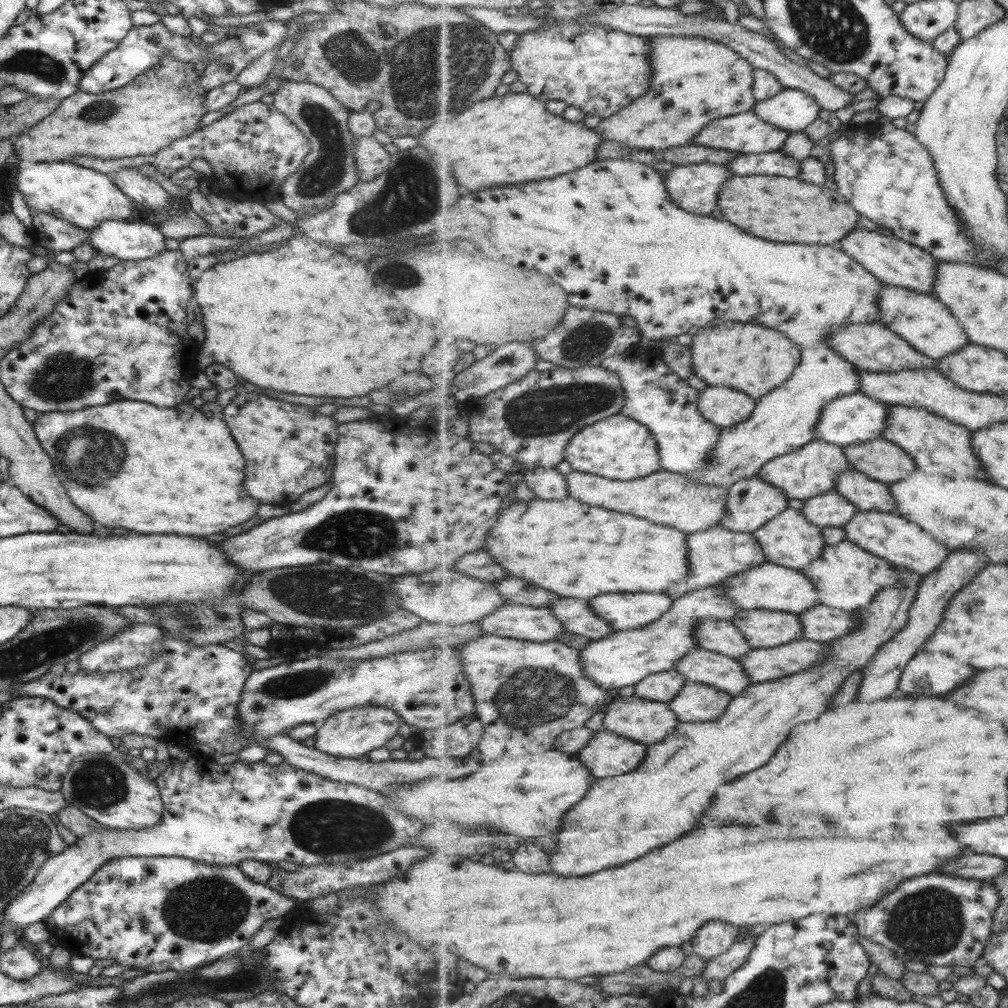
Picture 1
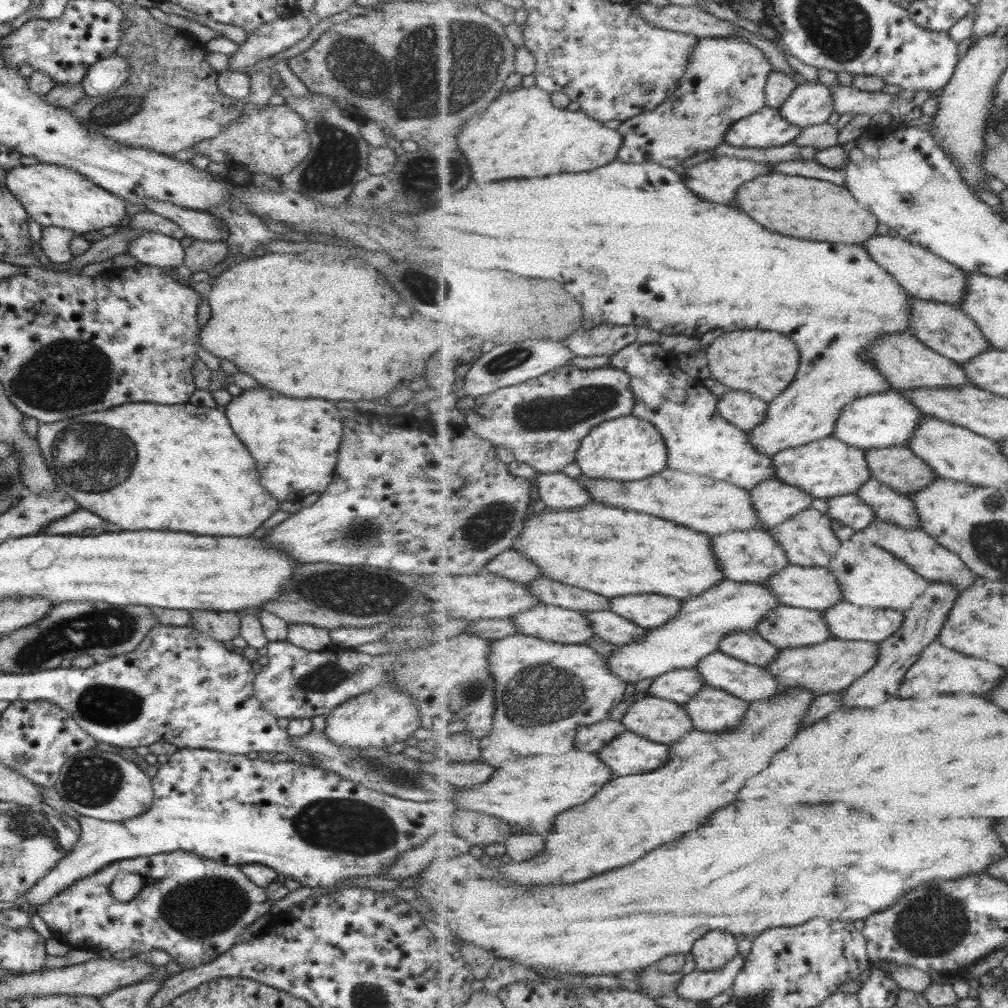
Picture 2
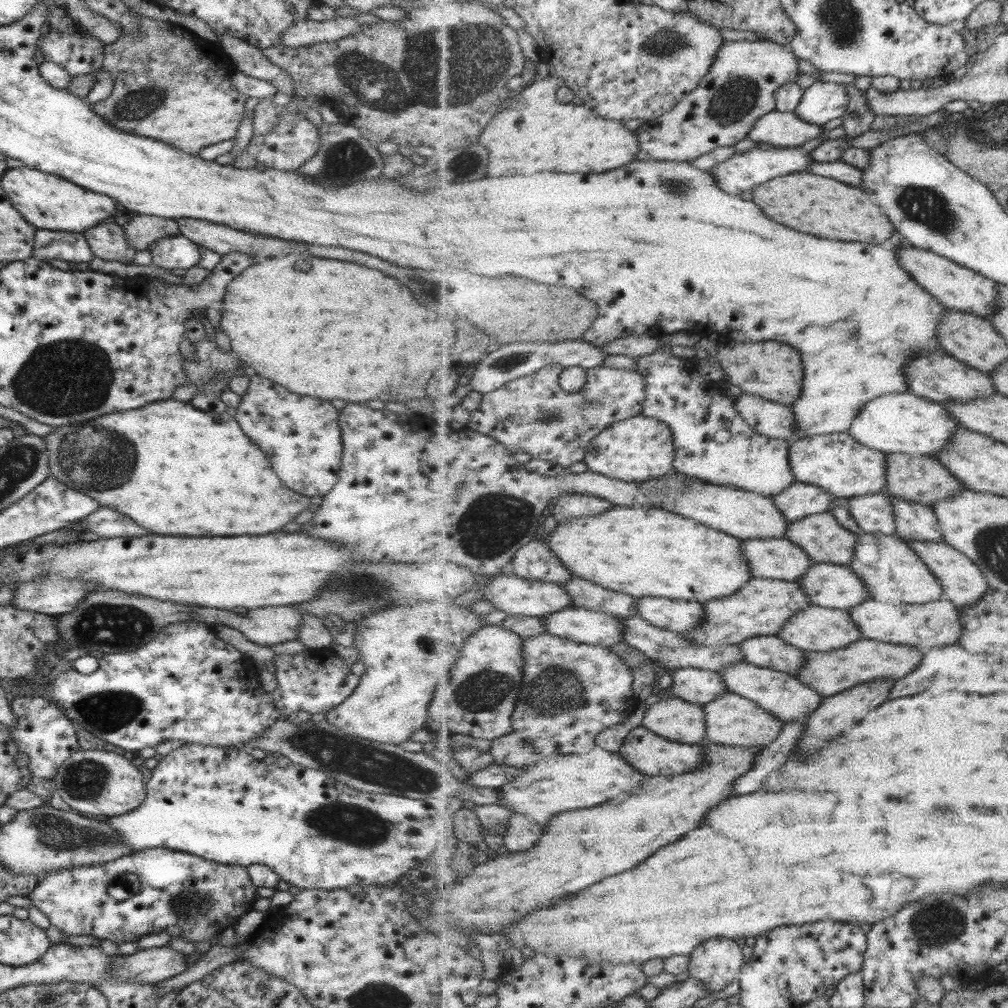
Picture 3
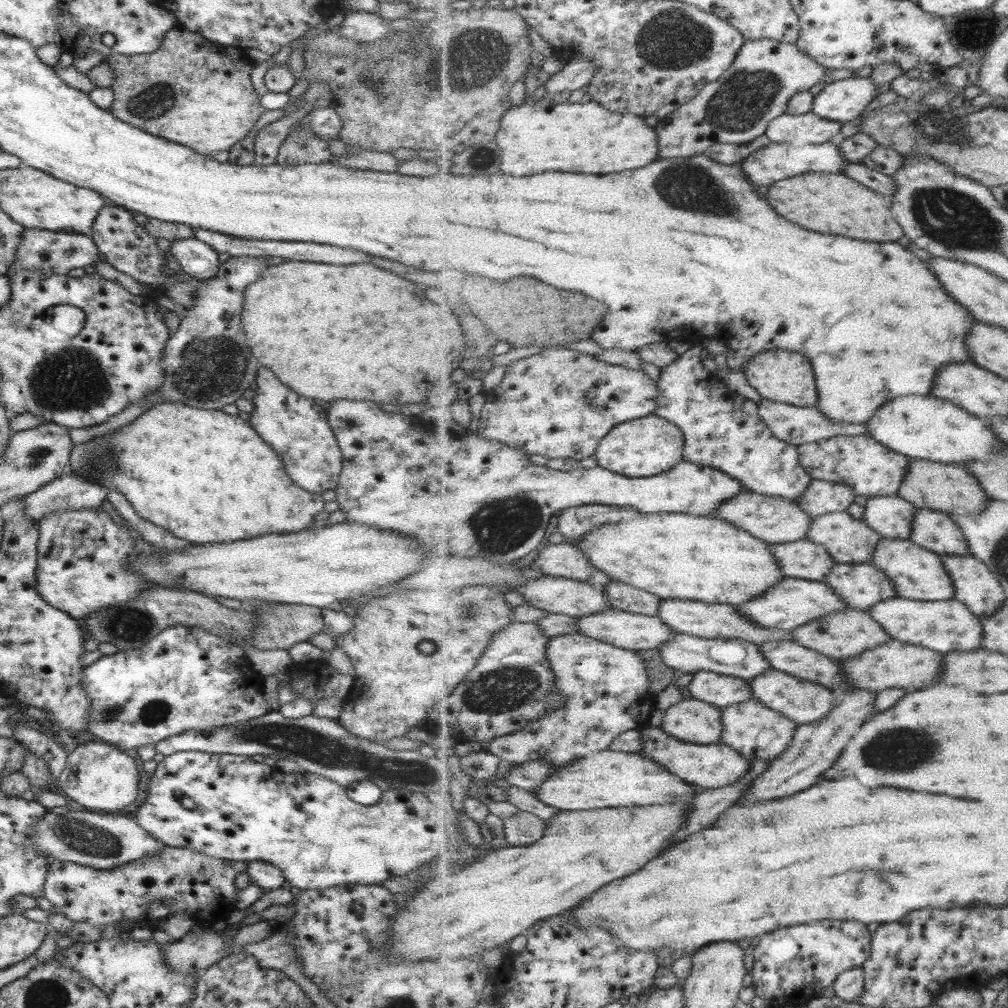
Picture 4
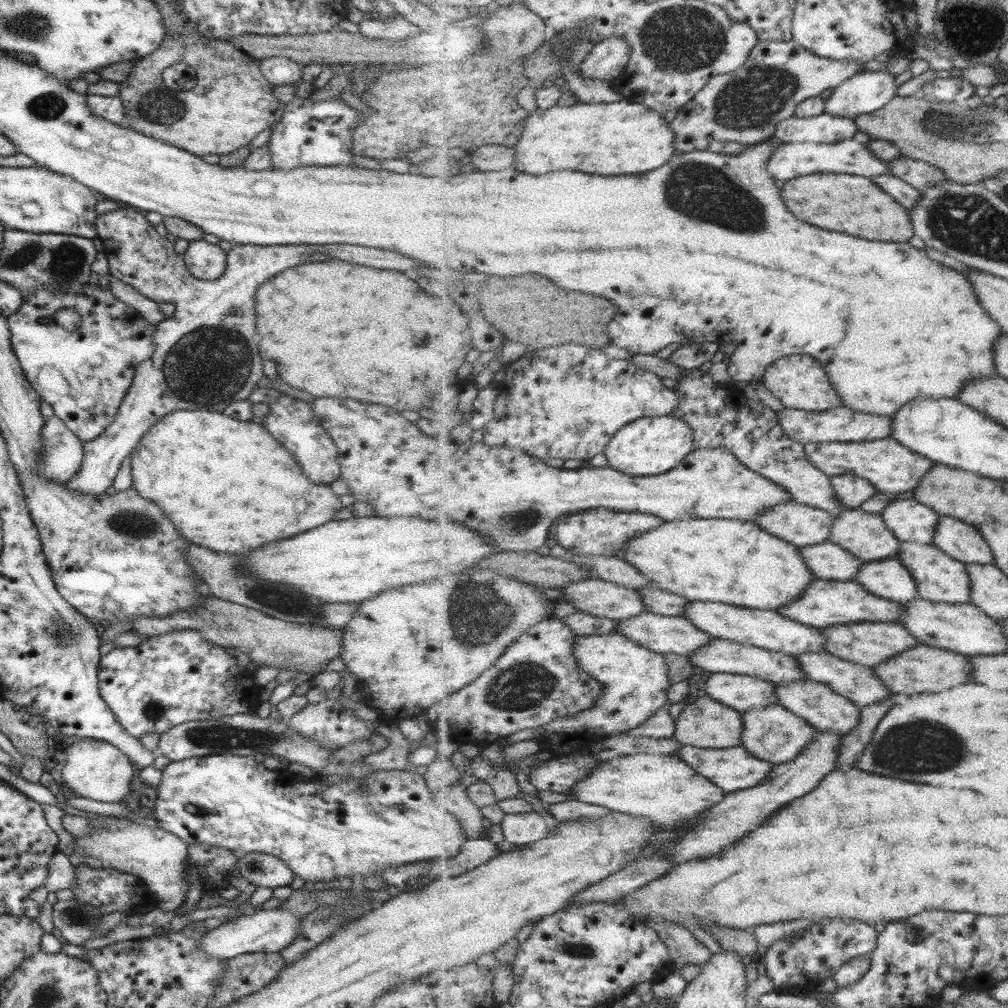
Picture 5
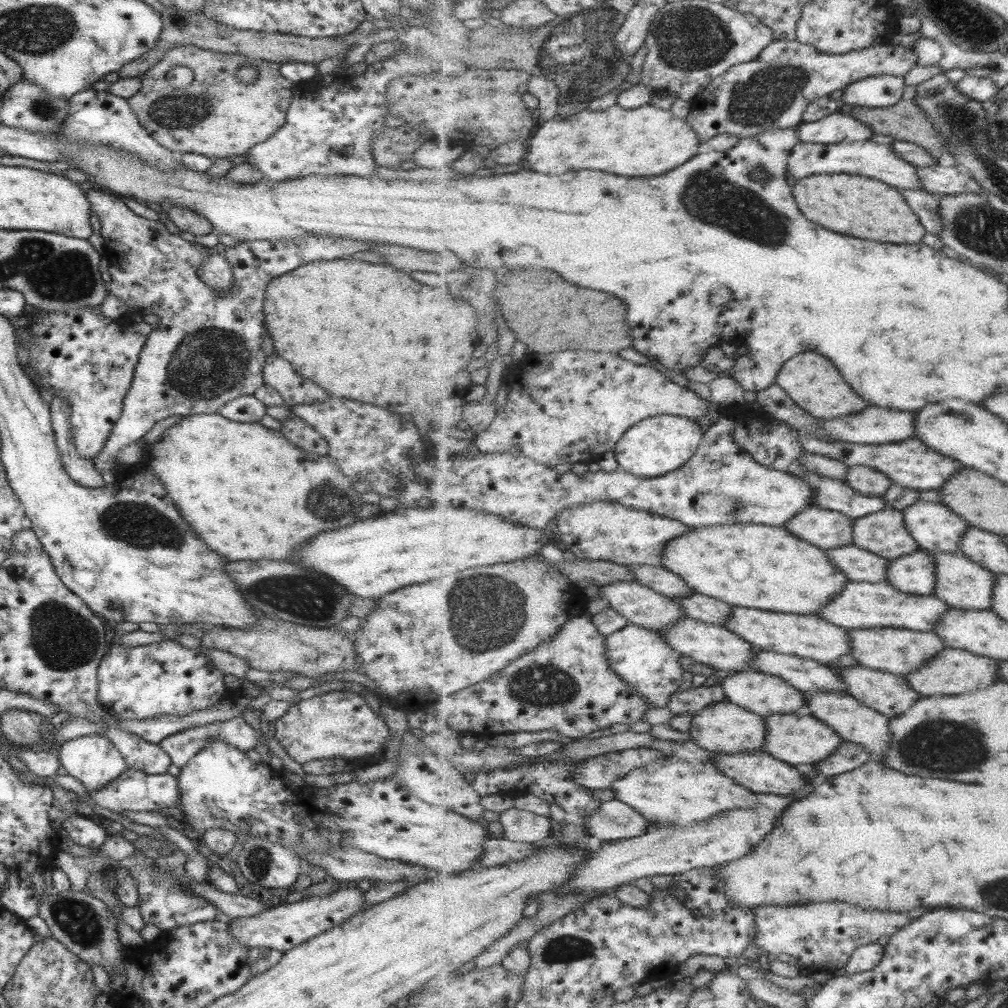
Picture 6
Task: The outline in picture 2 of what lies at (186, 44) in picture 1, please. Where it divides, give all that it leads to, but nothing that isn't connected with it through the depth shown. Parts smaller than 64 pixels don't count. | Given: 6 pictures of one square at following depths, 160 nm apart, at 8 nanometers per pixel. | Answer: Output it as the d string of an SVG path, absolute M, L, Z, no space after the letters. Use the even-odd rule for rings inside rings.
M109 56L90 64L80 81L85 96L107 95L121 87L130 75L130 66L121 56Z

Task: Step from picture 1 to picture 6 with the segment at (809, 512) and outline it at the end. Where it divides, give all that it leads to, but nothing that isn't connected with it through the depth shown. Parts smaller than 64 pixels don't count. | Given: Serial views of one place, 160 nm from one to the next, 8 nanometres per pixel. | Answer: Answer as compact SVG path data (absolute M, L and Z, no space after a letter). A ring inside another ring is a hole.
M919 500L905 508L905 525L927 551L957 552L971 525L944 504Z

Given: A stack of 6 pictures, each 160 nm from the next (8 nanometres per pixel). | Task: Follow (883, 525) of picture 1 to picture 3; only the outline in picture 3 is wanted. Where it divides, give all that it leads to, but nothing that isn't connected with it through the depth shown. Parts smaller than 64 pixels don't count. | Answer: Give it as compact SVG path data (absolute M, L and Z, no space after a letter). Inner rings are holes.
M923 541L908 542L908 545L921 556L921 560L929 567L929 571L940 580L945 598L949 598L960 608L979 603L984 598L984 594L991 589L988 578L985 577L976 562L969 556L965 556L965 553L953 548L949 543Z

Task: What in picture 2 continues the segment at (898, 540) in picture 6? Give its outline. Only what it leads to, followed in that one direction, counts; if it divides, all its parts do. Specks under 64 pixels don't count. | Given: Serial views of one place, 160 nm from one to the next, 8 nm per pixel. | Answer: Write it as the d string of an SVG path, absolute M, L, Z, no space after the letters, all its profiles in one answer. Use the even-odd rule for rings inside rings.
M815 508L799 512L797 516L785 520L785 523L769 529L767 532L785 549L789 556L789 563L798 566L828 567L837 558L837 553L843 543L833 531L832 519Z

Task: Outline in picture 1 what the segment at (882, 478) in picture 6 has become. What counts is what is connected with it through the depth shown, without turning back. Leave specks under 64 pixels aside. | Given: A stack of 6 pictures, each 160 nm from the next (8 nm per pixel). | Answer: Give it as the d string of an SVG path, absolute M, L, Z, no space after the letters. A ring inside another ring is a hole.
M760 476L743 479L728 487L727 516L721 527L735 532L755 533L789 509L789 498L776 486L765 482Z

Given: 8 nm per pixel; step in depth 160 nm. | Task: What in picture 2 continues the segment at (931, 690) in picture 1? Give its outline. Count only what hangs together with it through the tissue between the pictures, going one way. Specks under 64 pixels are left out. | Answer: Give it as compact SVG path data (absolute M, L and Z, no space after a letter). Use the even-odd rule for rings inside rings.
M936 641L929 647L925 647L920 659L908 670L904 683L901 685L899 696L905 696L905 698L915 696L911 682L915 678L919 678L921 674L929 676L931 682L937 682L939 692L981 692L983 694L983 692L993 690L997 684L1001 684L1001 680L1005 678L1007 672L997 664L991 664L987 660L977 660L971 656L963 656L963 654L953 652L951 648ZM941 676L943 676L943 682L941 682Z

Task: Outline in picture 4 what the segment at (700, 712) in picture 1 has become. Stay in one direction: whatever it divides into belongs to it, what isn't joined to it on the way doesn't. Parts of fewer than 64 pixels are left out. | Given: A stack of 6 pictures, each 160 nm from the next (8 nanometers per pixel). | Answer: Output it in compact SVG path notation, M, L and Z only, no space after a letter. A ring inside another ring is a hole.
M755 698L730 704L721 709L724 724L721 742L728 744L731 748L736 748L743 756L752 761L771 761L779 755L783 755L788 746L792 744L796 728L799 726L797 721L791 720L772 708L767 708Z

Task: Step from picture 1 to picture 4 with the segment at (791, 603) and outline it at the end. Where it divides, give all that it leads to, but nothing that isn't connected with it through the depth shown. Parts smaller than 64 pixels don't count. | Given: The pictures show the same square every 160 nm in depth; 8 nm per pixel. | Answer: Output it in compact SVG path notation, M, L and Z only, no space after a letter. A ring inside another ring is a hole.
M873 563L837 564L822 580L857 610L869 610L874 604L898 596L894 582Z

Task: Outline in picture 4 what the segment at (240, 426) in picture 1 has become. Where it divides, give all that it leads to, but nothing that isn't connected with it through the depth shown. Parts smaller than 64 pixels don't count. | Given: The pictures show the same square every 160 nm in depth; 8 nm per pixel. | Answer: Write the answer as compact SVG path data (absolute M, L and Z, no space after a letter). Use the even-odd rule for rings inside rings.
M265 368L256 370L255 386L255 395L250 400L253 408L244 419L281 459L285 474L295 482L295 486L307 492L320 494L325 490L334 490L342 458L324 406L314 399L291 392Z

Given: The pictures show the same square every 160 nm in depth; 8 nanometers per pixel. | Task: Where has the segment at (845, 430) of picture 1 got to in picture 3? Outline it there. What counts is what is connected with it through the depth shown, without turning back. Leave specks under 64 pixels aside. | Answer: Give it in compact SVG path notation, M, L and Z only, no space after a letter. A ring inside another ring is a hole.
M905 391L870 400L848 431L861 444L881 452L936 458L936 454L950 443L959 427L963 426L952 417L945 404Z

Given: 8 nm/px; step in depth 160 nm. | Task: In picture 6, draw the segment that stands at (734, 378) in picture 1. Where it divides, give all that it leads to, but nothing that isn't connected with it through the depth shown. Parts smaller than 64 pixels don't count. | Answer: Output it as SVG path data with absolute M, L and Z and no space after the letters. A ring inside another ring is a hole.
M816 351L800 353L788 360L779 371L776 384L782 386L801 408L818 419L837 418L869 407L869 402L865 402L839 374L833 361Z

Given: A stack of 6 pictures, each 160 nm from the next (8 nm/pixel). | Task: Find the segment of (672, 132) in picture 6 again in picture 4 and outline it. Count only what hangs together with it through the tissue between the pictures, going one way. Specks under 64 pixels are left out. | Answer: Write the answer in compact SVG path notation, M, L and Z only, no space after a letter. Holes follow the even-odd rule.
M587 59L566 63L562 70L552 75L546 82L548 95L546 101L523 104L511 107L503 116L501 132L497 134L497 144L501 146L503 164L501 170L513 176L531 176L541 172L589 172L589 174L611 174L645 168L653 162L659 161L659 135L654 127L645 124L645 116L613 112L597 102L588 99L569 104L548 102L553 95L569 90L584 89L591 84L591 79L597 72L597 65Z

